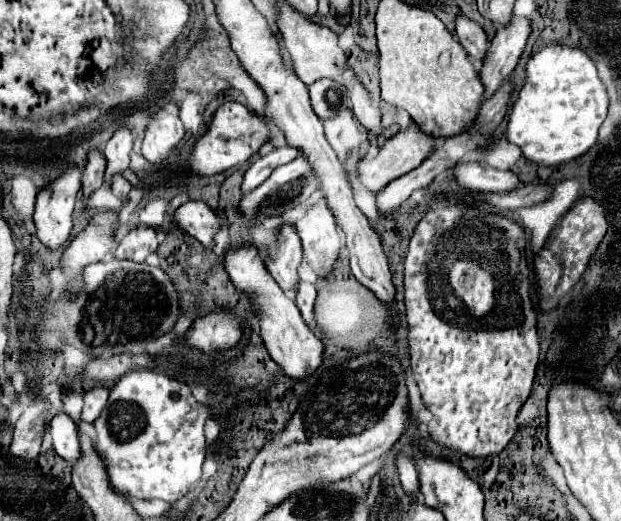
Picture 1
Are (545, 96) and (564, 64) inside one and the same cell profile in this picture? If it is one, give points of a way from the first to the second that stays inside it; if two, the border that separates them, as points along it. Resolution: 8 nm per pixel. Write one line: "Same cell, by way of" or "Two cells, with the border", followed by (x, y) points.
Same cell, by way of (541, 93)

